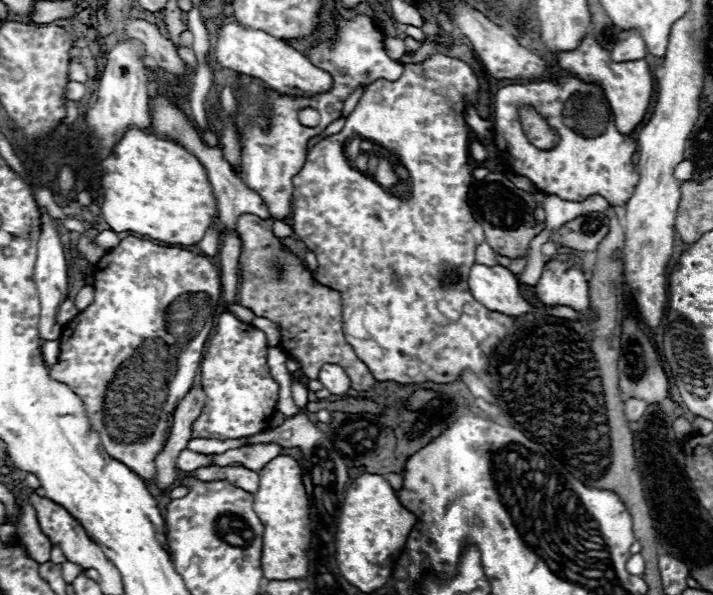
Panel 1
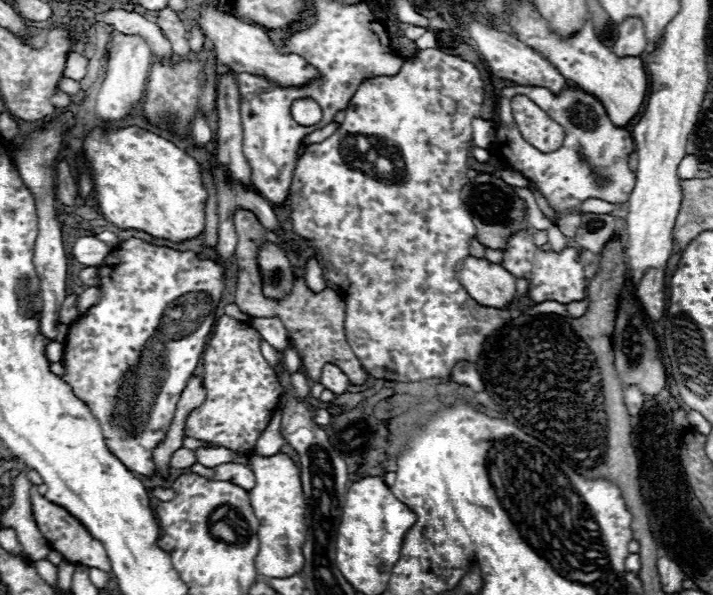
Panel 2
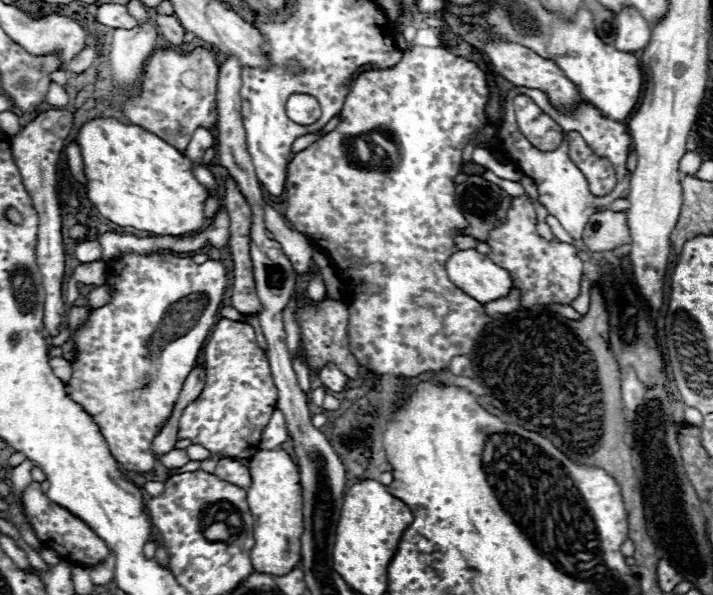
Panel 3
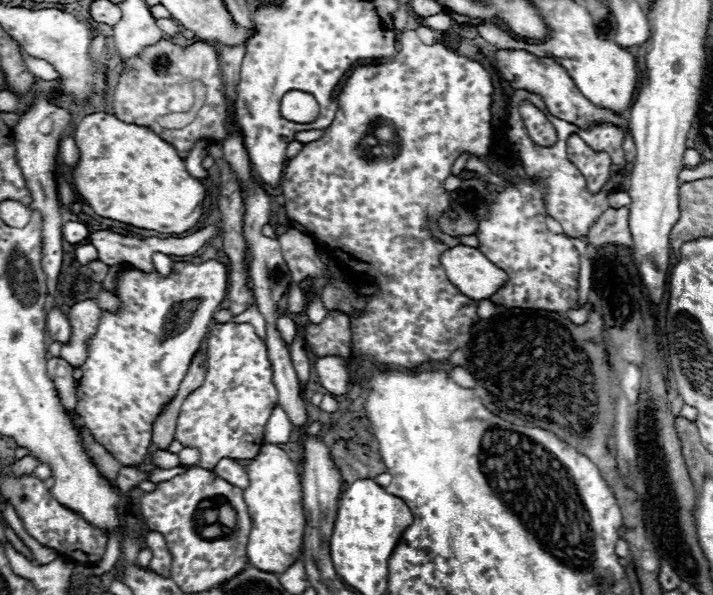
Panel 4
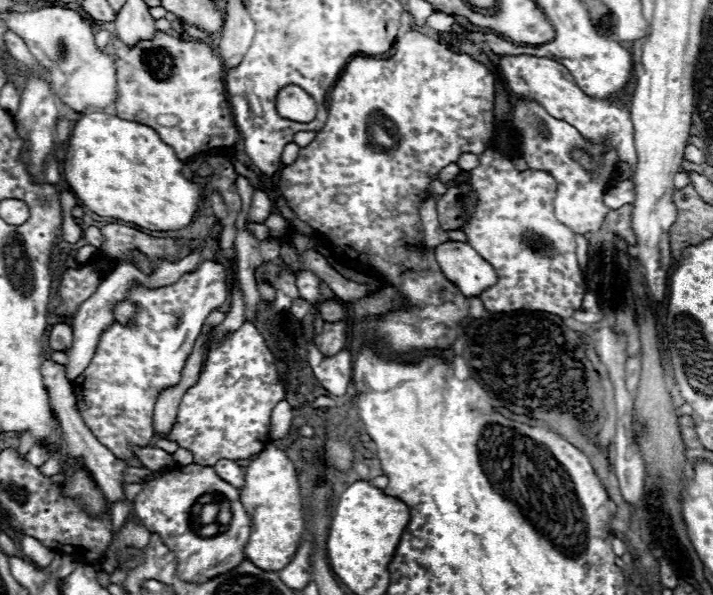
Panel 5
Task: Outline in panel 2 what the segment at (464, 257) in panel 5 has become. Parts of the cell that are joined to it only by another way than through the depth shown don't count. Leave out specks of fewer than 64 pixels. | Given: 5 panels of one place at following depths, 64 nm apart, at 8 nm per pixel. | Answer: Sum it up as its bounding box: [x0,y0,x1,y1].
[458,256,516,308]

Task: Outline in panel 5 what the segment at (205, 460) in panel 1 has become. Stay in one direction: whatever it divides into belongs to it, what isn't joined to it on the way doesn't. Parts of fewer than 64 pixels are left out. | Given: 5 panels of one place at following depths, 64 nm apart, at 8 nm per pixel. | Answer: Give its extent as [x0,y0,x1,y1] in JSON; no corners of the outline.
[132,446,174,472]

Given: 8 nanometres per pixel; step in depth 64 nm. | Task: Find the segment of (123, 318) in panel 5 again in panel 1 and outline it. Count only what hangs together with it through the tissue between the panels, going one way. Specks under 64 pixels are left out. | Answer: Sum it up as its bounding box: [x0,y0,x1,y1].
[74,286,94,312]

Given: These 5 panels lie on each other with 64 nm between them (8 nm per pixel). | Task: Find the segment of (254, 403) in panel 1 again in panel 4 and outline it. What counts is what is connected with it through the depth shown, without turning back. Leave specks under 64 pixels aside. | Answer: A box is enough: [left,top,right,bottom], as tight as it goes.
[174,324,278,470]

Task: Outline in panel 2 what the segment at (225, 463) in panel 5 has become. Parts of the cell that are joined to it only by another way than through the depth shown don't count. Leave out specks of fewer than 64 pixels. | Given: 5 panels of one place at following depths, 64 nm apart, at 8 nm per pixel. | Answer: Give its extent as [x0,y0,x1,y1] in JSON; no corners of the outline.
[188,462,254,490]

